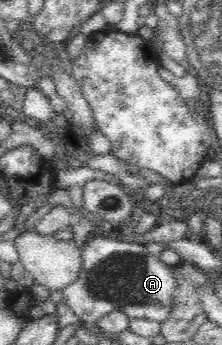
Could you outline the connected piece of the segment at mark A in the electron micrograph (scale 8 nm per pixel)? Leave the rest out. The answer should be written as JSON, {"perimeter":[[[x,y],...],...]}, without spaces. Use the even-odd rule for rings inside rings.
{"perimeter":[[[98,234],[88,239],[88,243],[81,251],[82,266],[76,280],[68,286],[60,288],[64,302],[72,309],[84,323],[95,324],[100,318],[112,312],[122,312],[129,319],[145,319],[164,324],[170,320],[173,308],[173,294],[177,289],[177,280],[173,275],[172,266],[160,260],[159,256],[148,253],[144,244],[135,243],[129,238],[121,239],[117,234],[102,236]]]}

